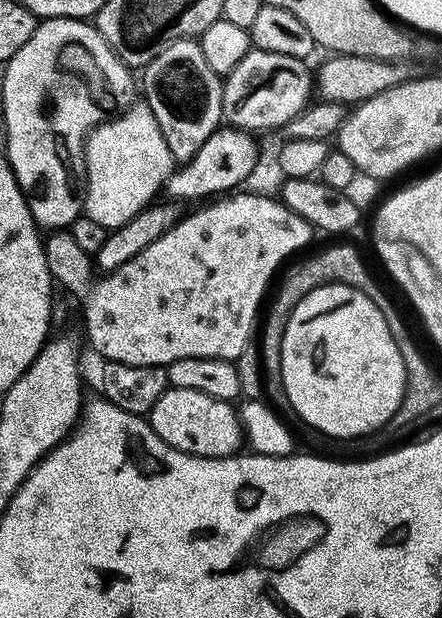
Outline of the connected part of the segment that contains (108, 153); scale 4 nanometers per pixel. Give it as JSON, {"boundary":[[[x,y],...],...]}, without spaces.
{"boundary":[[[135,102],[119,115],[94,127],[84,144],[84,164],[88,166],[84,215],[109,229],[126,225],[149,206],[155,200],[152,198],[165,190],[174,170],[166,137],[162,137],[162,129],[158,129],[147,102]]]}

